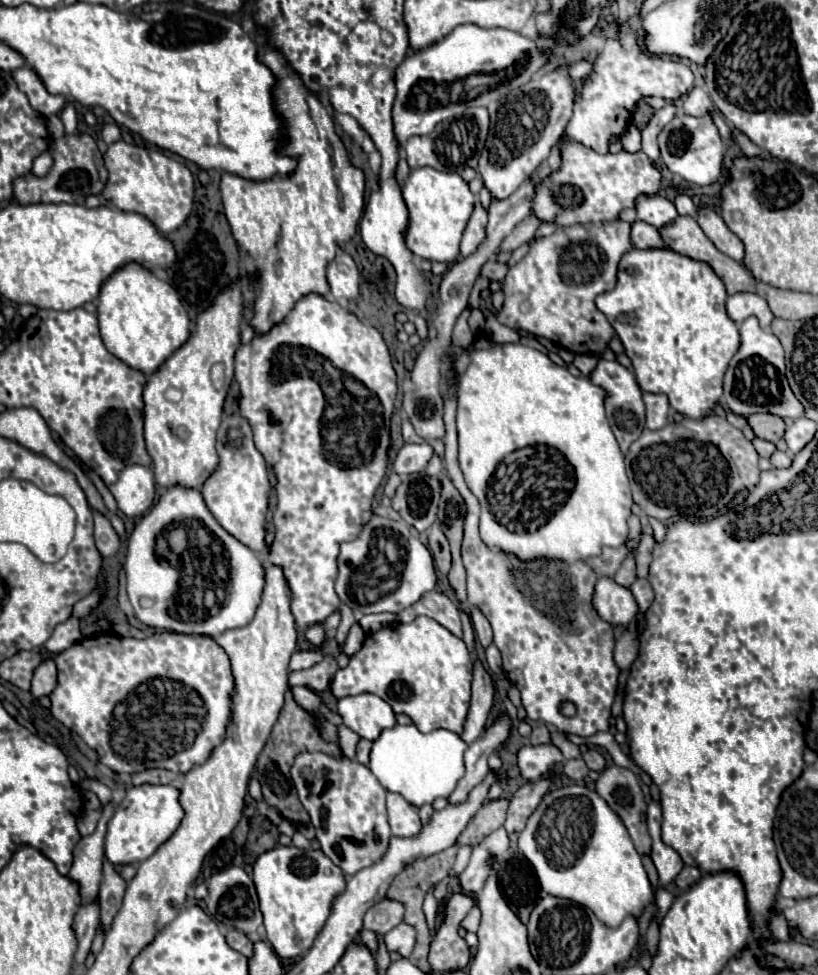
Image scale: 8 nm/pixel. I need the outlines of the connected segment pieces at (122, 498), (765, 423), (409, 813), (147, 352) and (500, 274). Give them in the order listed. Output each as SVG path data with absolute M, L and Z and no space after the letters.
M133 464L121 470L119 480L111 484L109 490L115 496L117 506L125 516L139 518L153 506L155 500L153 470L147 466Z
M753 414L747 418L749 426L753 428L755 436L761 440L769 440L769 442L777 442L783 438L785 432L785 424L779 416L773 414Z
M387 792L387 814L389 826L395 836L407 838L421 830L421 820L417 816L415 806L411 806L401 794Z
M127 264L105 280L97 300L97 318L105 348L145 376L157 372L191 336L189 316L177 292L139 264Z
M485 262L483 268L481 268L481 276L487 276L491 280L503 280L507 274L507 266L505 264L499 264L499 262Z

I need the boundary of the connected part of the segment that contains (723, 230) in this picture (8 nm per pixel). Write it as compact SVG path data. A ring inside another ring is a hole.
M701 208L699 216L697 216L699 226L703 228L703 232L707 234L707 238L715 244L717 250L721 250L723 254L727 254L729 258L743 262L745 258L745 246L743 242L727 228L727 224L723 222L721 216L717 216L713 210L709 208Z

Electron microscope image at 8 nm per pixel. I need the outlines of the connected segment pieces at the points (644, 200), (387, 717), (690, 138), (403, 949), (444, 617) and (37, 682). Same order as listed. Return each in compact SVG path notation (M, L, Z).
M659 194L641 196L641 200L637 200L637 220L641 220L641 222L647 222L655 228L663 228L663 226L669 226L671 222L675 222L675 218L679 218L675 204Z
M373 694L347 696L339 700L339 714L343 724L349 726L365 740L377 740L383 730L393 728L397 724L395 712L387 702Z
M679 114L675 116L659 134L659 148L661 160L665 166L687 180L693 186L709 186L723 176L723 160L725 160L725 146L721 142L719 130L713 122L711 114L705 116L689 116Z
M401 922L399 926L395 926L393 930L389 930L385 934L385 944L387 944L389 952L397 952L399 956L409 958L409 954L415 948L415 938L417 938L415 928L405 924L405 922Z
M427 592L417 604L405 608L401 614L397 614L399 622L409 622L415 616L429 616L437 620L441 626L445 626L451 634L457 638L463 638L461 630L461 618L459 618L459 606L447 598L443 592Z
M47 658L37 666L33 674L31 694L35 698L41 698L41 696L49 696L55 688L57 688L57 668L55 668L55 662Z

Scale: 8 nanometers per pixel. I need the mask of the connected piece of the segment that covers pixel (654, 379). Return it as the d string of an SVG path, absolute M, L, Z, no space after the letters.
M631 250L619 262L617 286L595 298L631 358L643 392L665 394L679 414L703 420L723 394L723 376L741 336L725 310L727 292L715 272L673 250Z

